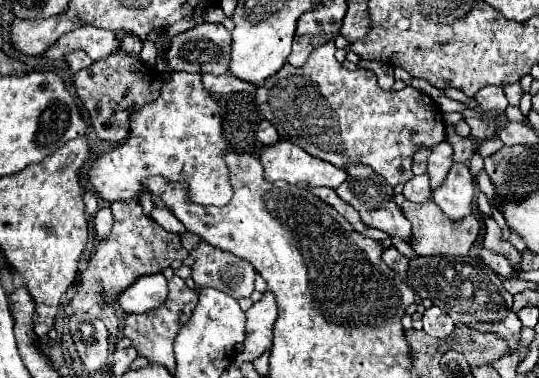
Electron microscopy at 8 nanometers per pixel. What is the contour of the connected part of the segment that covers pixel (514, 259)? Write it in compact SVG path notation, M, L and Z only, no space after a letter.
M481 215L481 217L485 219L485 227L487 227L487 229L485 229L483 247L485 247L485 249L491 249L491 251L495 251L495 253L503 253L503 255L509 259L509 263L515 267L515 271L517 271L517 273L523 273L523 271L521 271L521 253L517 253L511 243L507 243L507 241L501 239L501 229L499 229L499 225L493 221L493 217L485 217L485 215Z

